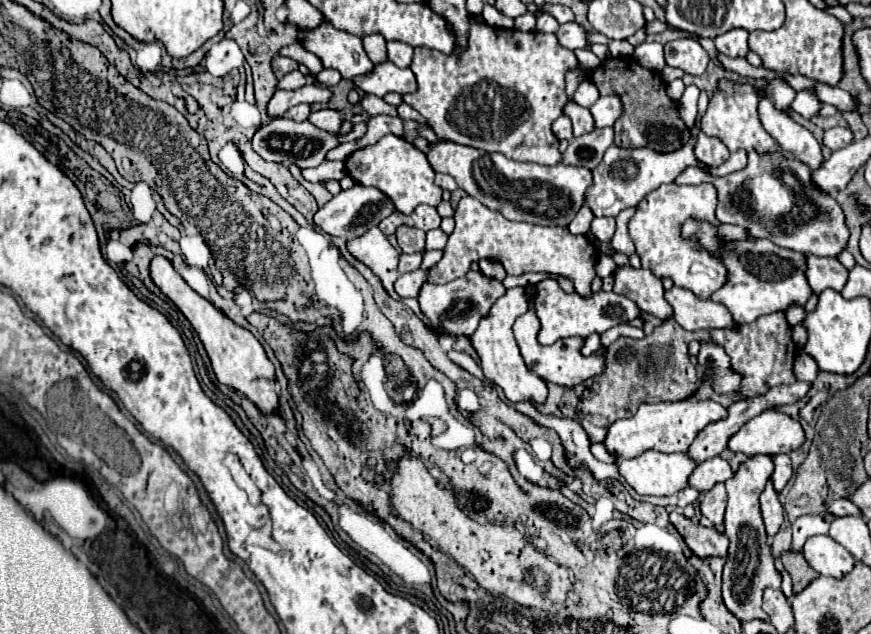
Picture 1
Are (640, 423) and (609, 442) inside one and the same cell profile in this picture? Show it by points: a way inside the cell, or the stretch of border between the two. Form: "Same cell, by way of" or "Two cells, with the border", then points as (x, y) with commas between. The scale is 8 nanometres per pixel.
Same cell, by way of (638, 439), (620, 446)

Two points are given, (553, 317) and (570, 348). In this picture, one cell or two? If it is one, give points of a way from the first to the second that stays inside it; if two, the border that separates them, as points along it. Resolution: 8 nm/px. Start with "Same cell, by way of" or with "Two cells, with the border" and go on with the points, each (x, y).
Two cells, with the border (532, 305), (540, 322), (537, 340), (542, 345), (550, 346), (558, 341), (558, 339), (572, 337), (585, 339)

